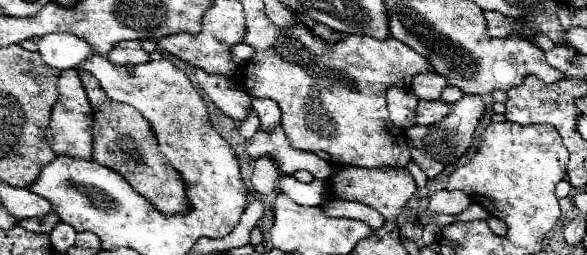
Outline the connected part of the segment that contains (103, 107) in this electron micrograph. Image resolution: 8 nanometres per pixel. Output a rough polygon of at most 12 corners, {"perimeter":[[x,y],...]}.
{"perimeter":[[87,71],[93,159],[163,213],[187,211],[147,119]]}

